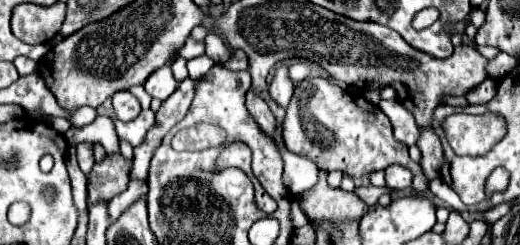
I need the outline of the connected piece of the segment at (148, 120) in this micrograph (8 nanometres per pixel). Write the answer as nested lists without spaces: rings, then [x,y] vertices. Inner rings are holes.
[[[152,109],[142,111],[136,119],[128,121],[128,123],[114,119],[114,125],[116,125],[120,139],[126,139],[132,147],[138,147],[138,145],[144,143],[148,129],[154,125],[154,113],[152,113]]]

